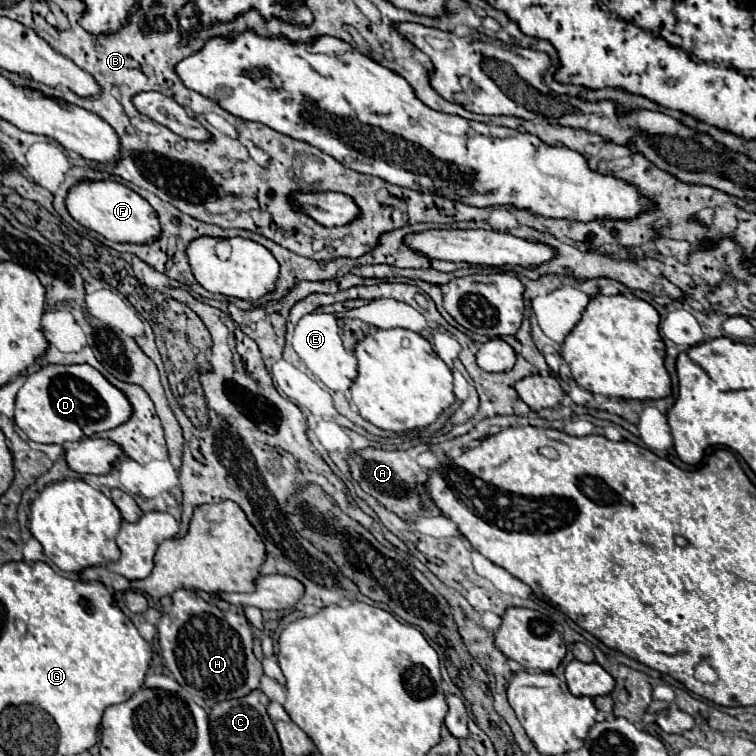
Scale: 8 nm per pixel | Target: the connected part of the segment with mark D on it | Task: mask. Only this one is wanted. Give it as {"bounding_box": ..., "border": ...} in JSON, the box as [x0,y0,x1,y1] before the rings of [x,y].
{"bounding_box":[15,364,131,444],"border":[[[47,364],[27,376],[15,398],[15,424],[39,444],[65,444],[121,426],[131,416],[129,400],[93,366]]]}

